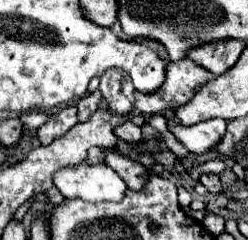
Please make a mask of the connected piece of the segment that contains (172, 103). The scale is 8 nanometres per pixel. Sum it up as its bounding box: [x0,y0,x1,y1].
[135,59,215,115]

